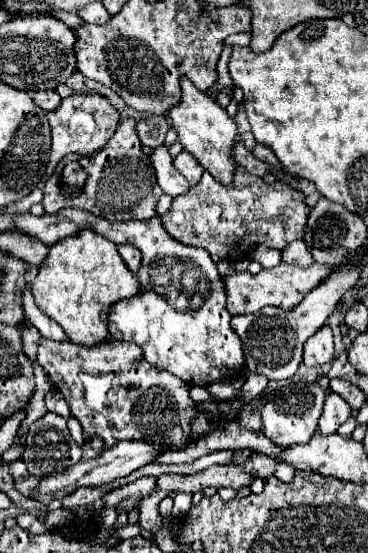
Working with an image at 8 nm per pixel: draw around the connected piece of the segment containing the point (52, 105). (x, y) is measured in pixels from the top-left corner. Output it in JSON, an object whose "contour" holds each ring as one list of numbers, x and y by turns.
{"contour":[[49,90,49,92,35,92,35,94,31,94,31,98,33,98,33,102,35,104,39,104,43,110,55,110,57,106,59,106,59,102,61,102,61,96,55,92,55,90]]}

